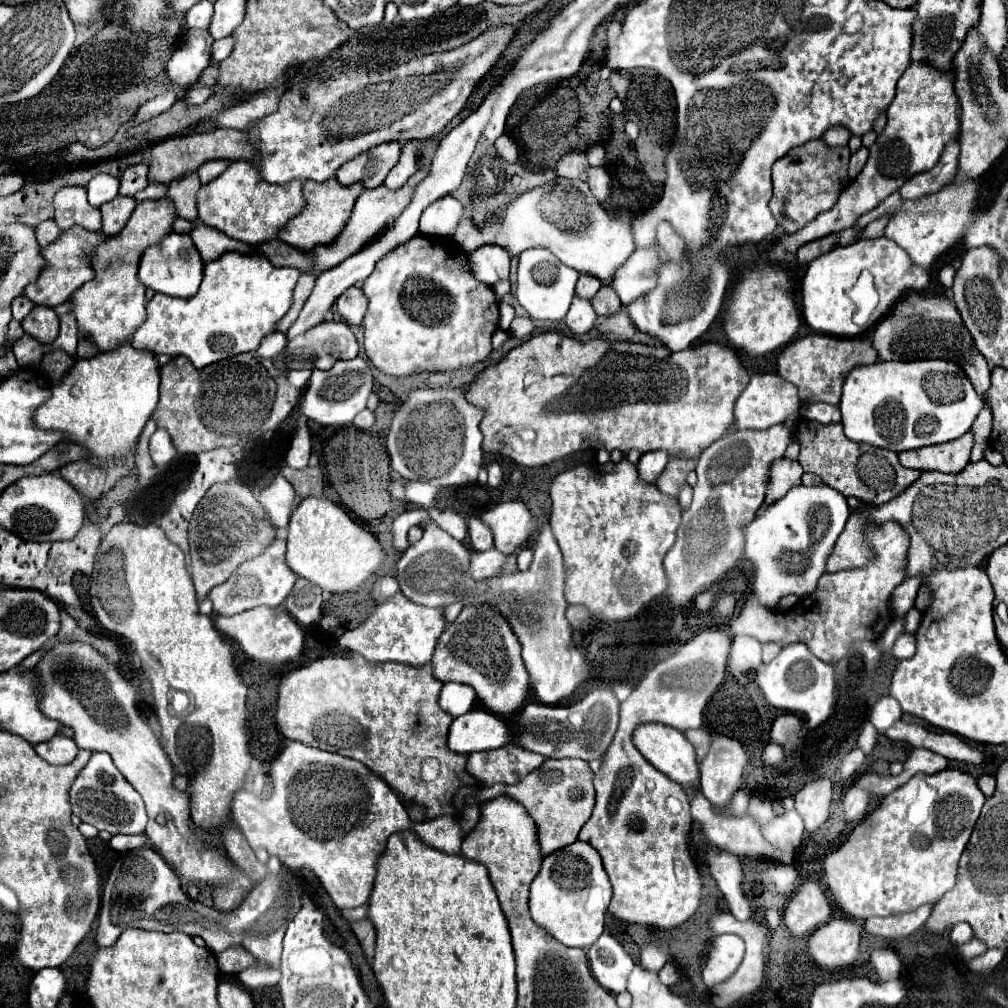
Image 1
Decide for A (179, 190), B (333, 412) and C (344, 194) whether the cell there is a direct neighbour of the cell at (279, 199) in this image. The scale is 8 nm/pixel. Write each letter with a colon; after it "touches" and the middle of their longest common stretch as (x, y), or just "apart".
A: touches (196, 202)
B: apart
C: touches (298, 212)

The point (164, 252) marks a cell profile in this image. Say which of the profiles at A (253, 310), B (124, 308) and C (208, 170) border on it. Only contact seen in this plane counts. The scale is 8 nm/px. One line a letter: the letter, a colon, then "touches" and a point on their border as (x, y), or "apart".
A: touches (190, 296)
B: touches (141, 257)
C: apart

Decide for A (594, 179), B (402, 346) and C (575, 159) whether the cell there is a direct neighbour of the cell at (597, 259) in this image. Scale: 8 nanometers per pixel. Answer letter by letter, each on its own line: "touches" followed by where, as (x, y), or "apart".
A: touches (593, 194)
B: touches (459, 245)
C: touches (576, 179)

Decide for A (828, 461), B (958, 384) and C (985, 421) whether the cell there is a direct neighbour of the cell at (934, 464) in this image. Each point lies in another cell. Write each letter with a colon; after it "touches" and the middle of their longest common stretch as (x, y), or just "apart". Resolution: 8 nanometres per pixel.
A: touches (906, 466)
B: touches (935, 444)
C: touches (973, 444)

